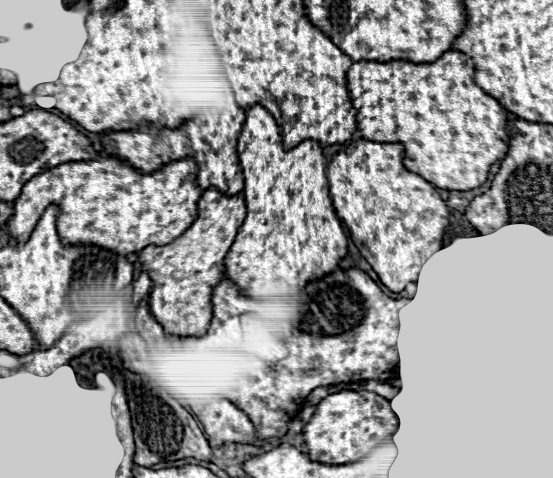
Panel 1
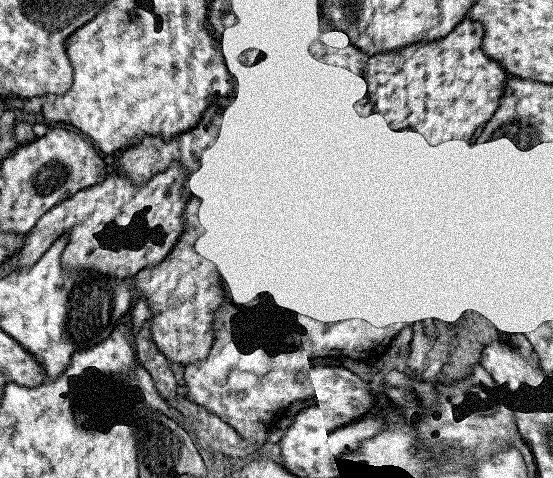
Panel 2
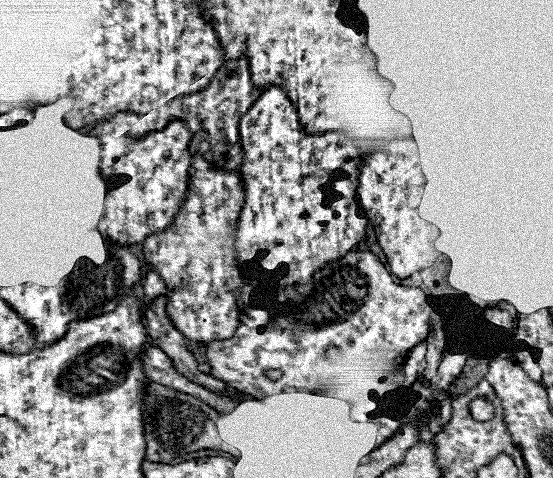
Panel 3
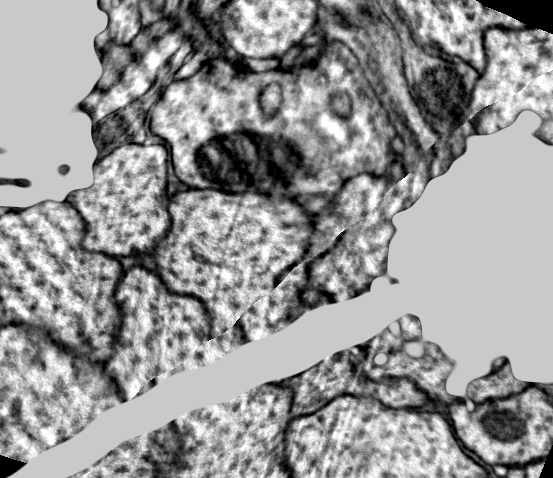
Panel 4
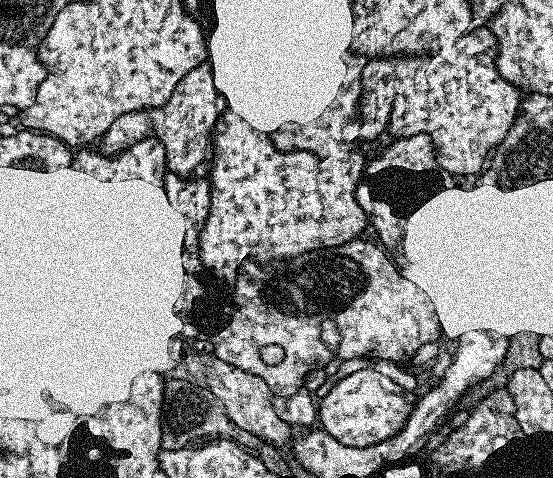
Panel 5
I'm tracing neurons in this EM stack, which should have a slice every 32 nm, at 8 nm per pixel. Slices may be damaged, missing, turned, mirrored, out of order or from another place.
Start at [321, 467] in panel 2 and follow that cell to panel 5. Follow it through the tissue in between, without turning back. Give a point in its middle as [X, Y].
[361, 409]

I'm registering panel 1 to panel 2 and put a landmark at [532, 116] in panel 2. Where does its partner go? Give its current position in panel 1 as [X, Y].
[548, 157]

